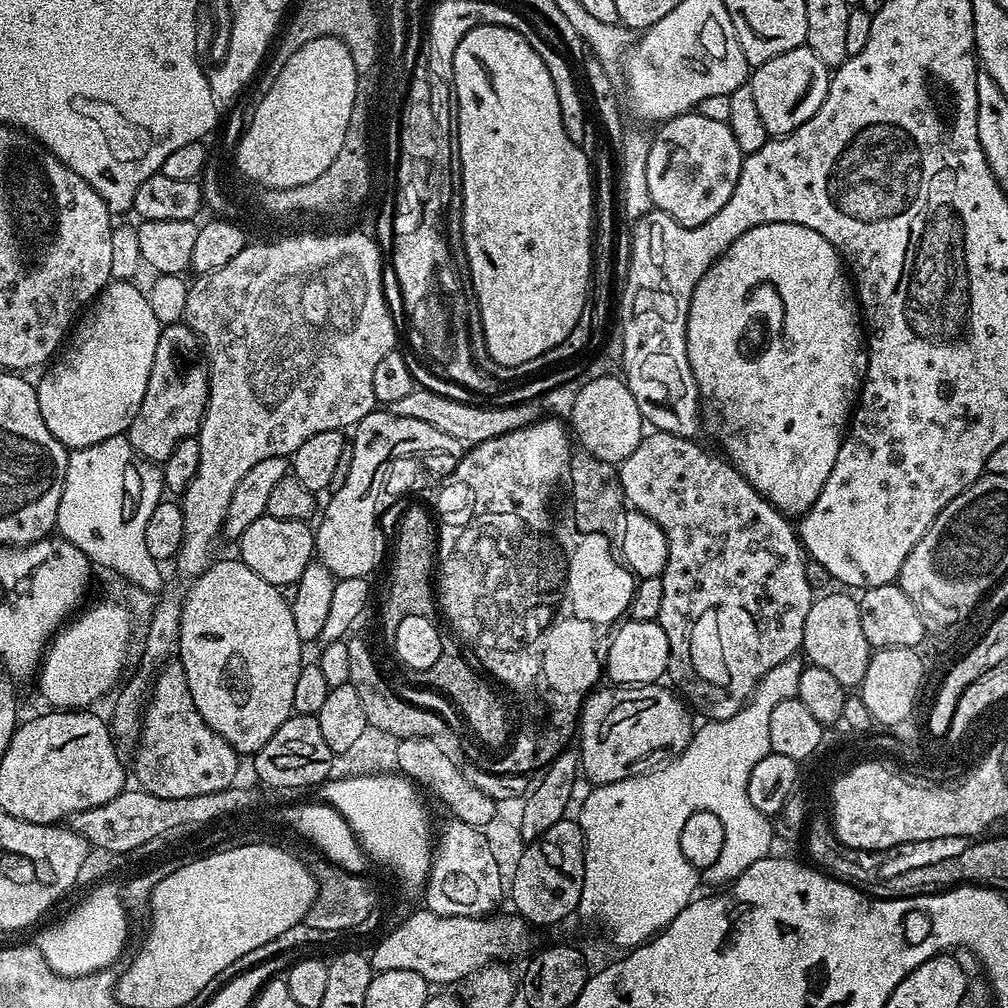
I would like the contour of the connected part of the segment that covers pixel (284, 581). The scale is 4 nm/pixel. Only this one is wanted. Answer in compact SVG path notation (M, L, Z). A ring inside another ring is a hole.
M265 515L258 518L240 535L238 541L238 559L258 578L266 578L266 582L277 586L292 586L300 579L302 570L313 563L316 537L311 523L303 520L287 520Z

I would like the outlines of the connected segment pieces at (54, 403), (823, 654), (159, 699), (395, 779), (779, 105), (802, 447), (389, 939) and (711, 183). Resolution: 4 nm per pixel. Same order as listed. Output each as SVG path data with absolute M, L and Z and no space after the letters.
M118 280L108 283L79 317L78 327L71 333L66 347L36 384L42 422L46 422L46 430L50 430L50 434L69 450L94 446L106 438L125 435L142 406L142 398L146 398L146 382L150 378L150 366L154 366L154 350L158 346L162 325L158 318L154 318L147 295L134 285Z
M844 590L836 591L840 592L828 592L813 599L810 614L806 614L806 630L802 630L802 652L808 664L822 666L834 678L838 678L838 682L842 682L845 690L856 690L866 678L866 666L874 649L870 642L866 642L866 633L862 630L857 597Z
M172 658L157 671L144 706L140 738L135 745L136 780L141 789L158 798L194 799L196 796L227 792L240 772L241 757L198 714L186 682L184 667Z
M381 772L366 776L348 777L338 780L329 779L319 789L319 799L327 803L342 815L351 826L365 853L387 864L398 876L402 892L408 900L418 900L427 885L429 870L432 868L434 851L434 828L430 826L430 816L422 802L419 789L402 774Z
M808 47L795 48L786 54L778 54L778 58L770 58L770 62L755 65L750 76L754 90L754 102L758 105L758 114L766 125L769 137L785 136L802 122L814 118L818 106L828 93L830 69Z
M770 222L746 230L746 234L742 234L742 238L734 241L712 263L710 270L706 270L706 274L698 282L694 298L690 302L686 334L688 357L694 370L700 399L707 407L709 404L720 419L720 436L728 447L727 455L731 463L735 464L740 473L752 484L752 489L770 501L778 511L792 518L807 512L808 507L818 498L818 494L822 494L822 486L826 486L830 470L834 470L840 444L844 440L850 417L858 403L864 382L864 371L868 368L866 328L862 323L862 309L840 253L834 245L826 242L826 238L822 238L822 234L818 234L818 230L810 230L810 226L798 226L794 222Z
M412 910L395 925L370 952L373 973L386 970L414 970L422 974L429 985L456 984L471 978L474 973L490 964L508 962L524 948L529 925L519 915L500 916L439 916L427 910Z
M693 110L672 120L665 120L657 128L660 129L656 136L654 134L651 137L650 159L646 161L646 182L650 186L653 205L686 226L698 226L714 218L714 214L718 214L718 210L730 202L730 194L734 194L734 186L740 177L740 167L745 158L738 142L734 142L730 126L722 121L704 118Z

